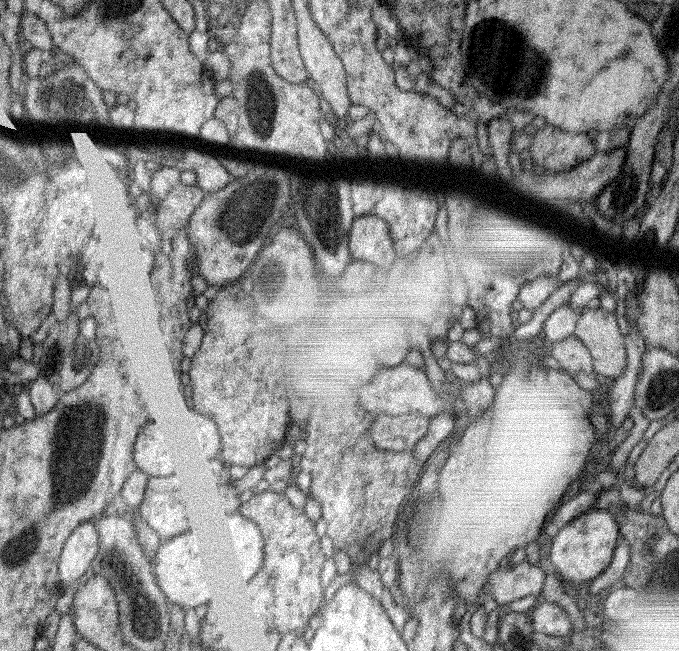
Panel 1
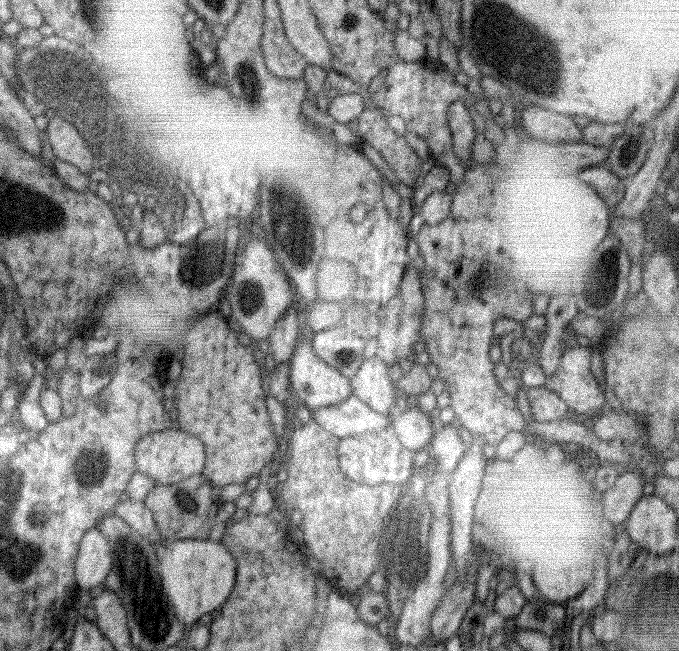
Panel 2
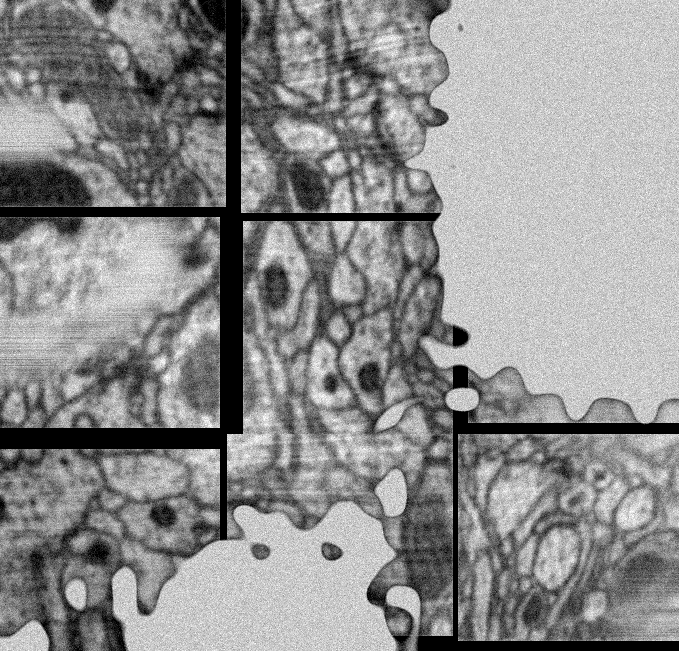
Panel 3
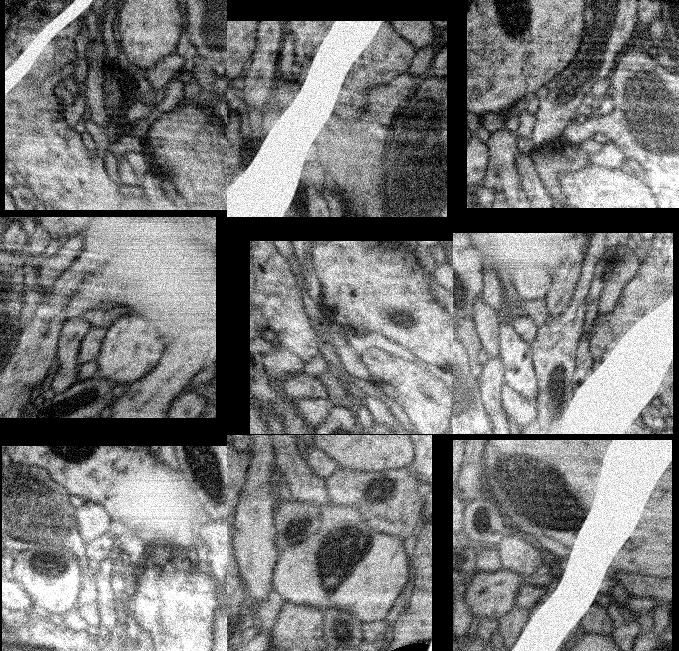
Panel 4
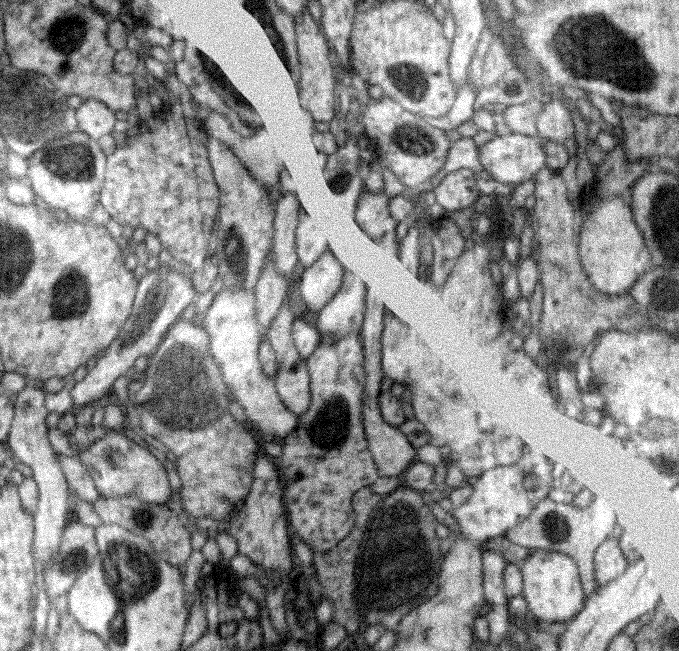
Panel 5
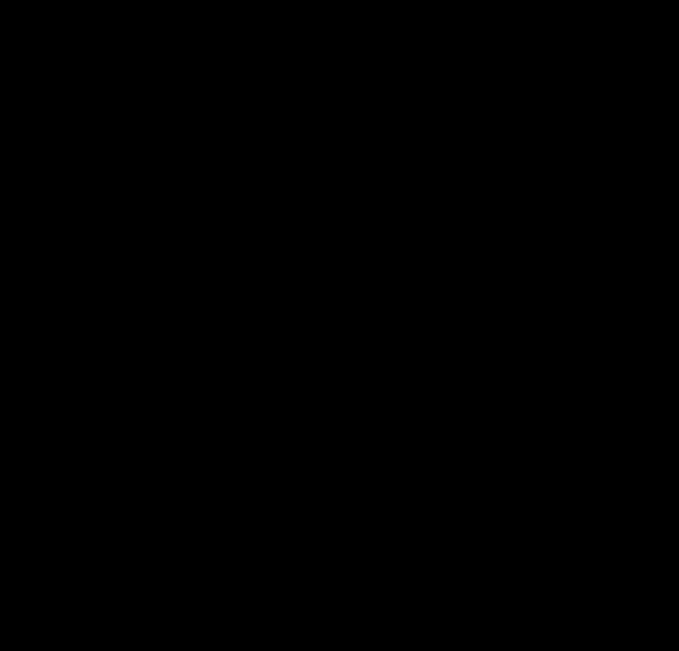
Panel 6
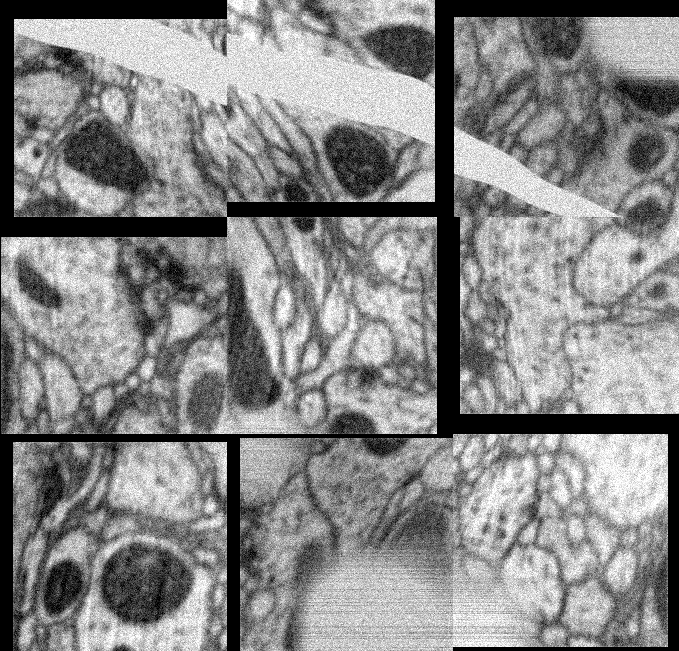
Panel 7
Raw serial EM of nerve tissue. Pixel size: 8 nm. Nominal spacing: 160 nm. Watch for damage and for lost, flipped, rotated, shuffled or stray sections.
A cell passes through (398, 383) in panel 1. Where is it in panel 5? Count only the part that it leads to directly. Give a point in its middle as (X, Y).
(234, 337)

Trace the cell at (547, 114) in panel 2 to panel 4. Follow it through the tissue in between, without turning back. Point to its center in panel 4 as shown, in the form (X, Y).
(515, 554)

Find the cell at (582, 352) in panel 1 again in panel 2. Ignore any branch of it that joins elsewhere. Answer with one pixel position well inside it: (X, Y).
(544, 405)

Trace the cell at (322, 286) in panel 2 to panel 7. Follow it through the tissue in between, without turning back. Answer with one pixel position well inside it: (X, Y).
(331, 320)

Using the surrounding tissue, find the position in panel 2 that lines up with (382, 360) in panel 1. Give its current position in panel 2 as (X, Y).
(356, 393)

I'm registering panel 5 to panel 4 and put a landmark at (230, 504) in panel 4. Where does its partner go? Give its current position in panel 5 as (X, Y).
(23, 531)

